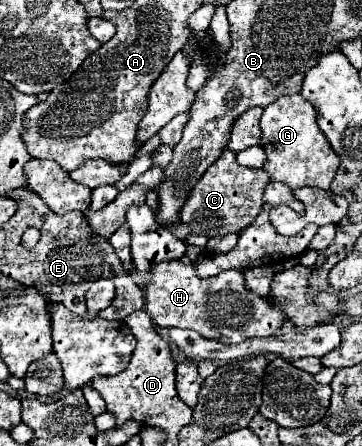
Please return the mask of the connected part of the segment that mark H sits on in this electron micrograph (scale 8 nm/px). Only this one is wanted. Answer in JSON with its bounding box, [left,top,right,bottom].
[144,261,286,343]

